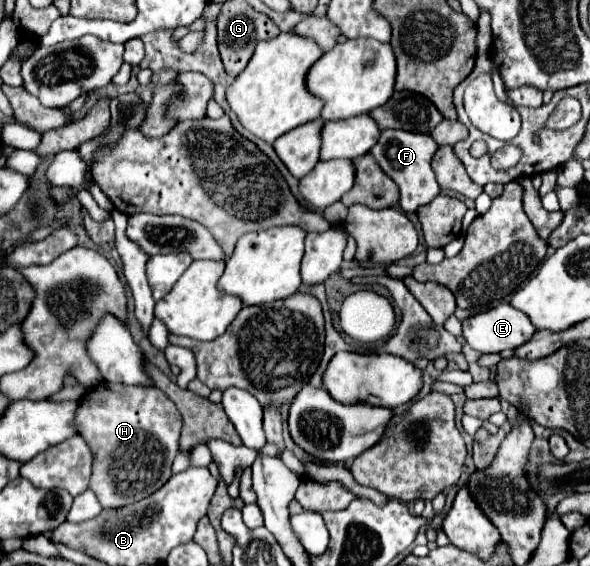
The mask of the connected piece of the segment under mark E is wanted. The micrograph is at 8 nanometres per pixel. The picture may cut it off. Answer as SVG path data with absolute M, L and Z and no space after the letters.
M500 303L488 311L470 315L462 321L464 341L480 353L502 353L506 349L516 349L536 329L528 317L516 311L510 303Z

